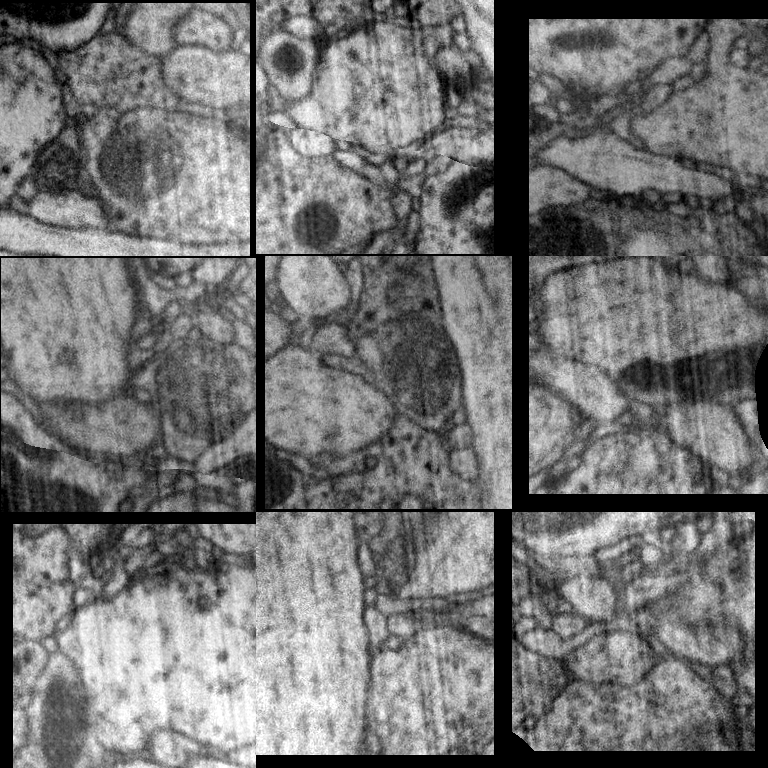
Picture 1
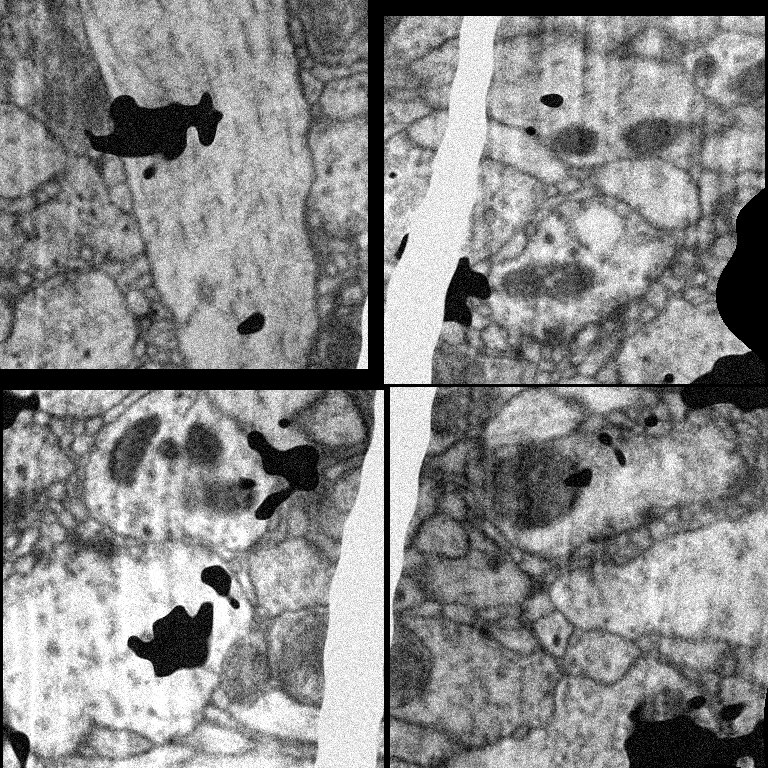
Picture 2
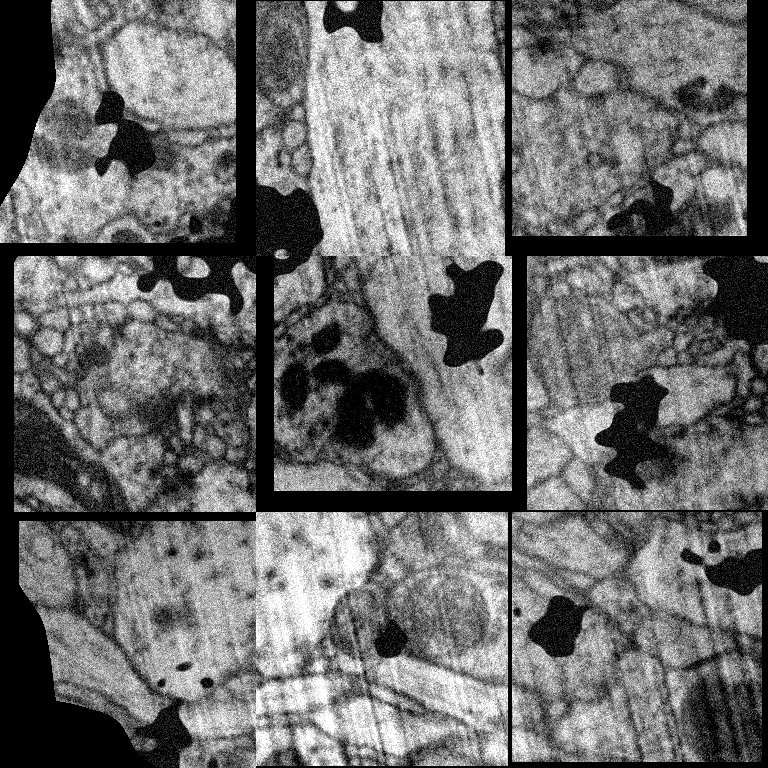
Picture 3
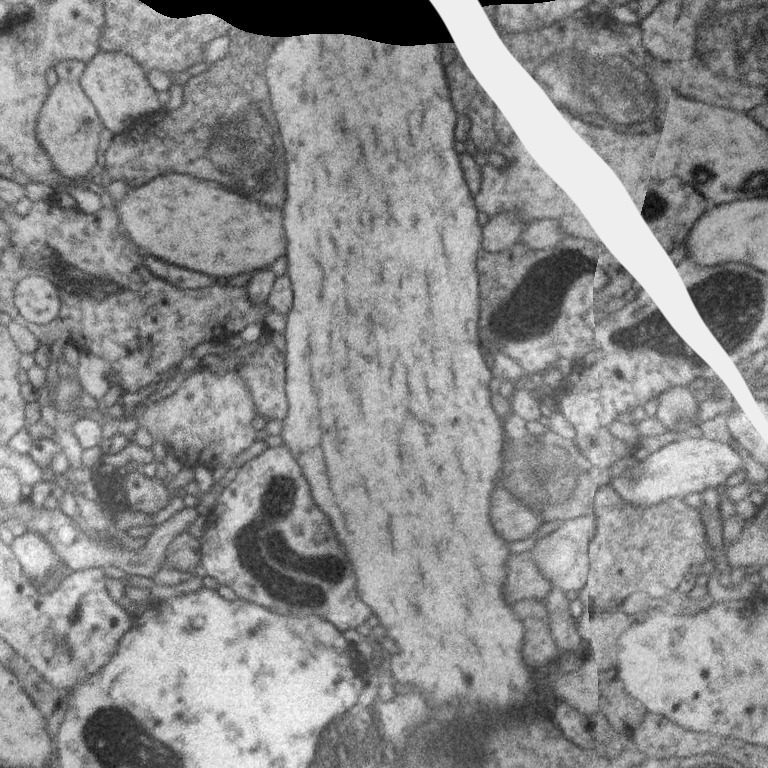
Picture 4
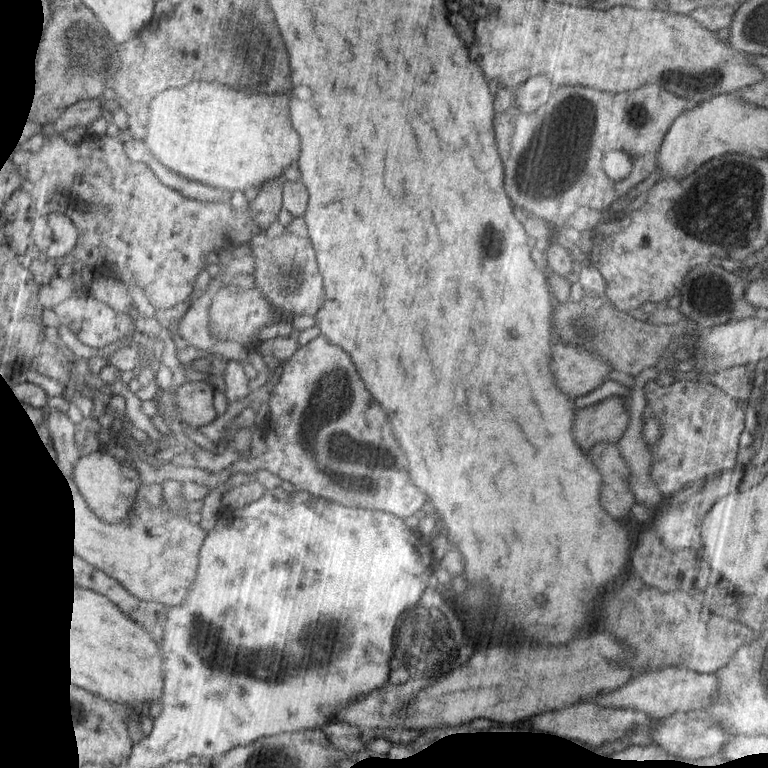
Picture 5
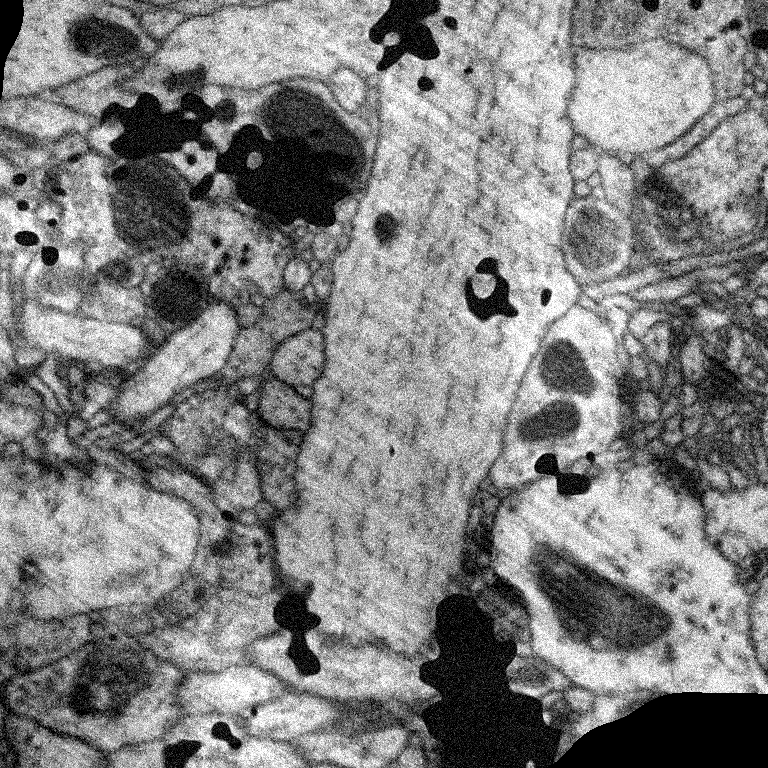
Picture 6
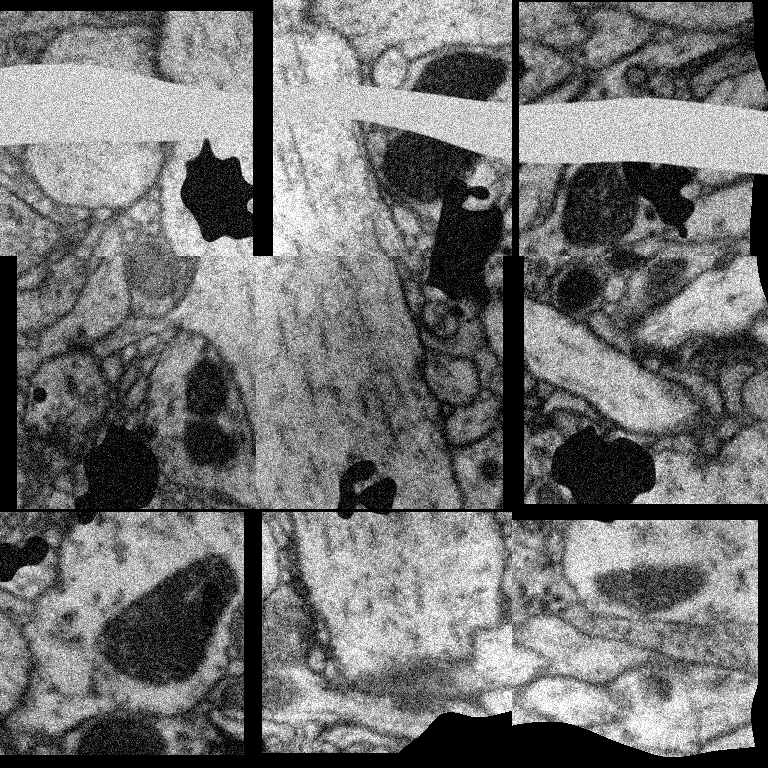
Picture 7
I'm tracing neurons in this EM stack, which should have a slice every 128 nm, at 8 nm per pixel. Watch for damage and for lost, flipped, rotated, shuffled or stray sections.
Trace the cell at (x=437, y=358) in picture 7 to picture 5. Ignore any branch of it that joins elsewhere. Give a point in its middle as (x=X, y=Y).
(x=576, y=372)

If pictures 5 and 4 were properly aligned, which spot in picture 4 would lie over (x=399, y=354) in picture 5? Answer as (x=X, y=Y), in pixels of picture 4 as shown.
(x=353, y=477)

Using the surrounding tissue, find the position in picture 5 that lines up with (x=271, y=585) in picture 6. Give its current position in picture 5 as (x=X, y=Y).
(x=645, y=589)

